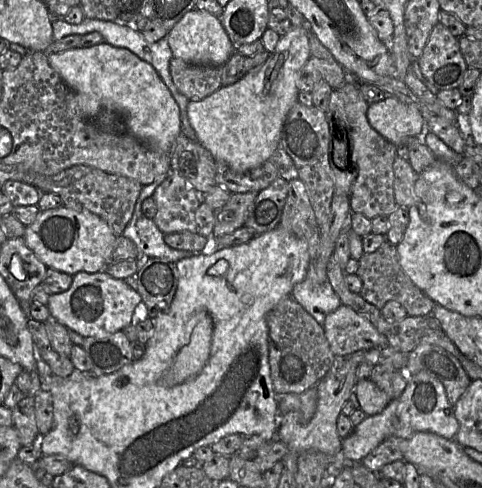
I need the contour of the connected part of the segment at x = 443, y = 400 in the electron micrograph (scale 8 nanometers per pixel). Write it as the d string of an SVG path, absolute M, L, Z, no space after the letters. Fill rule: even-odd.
M418 373L410 377L402 394L390 400L384 410L374 416L368 416L353 432L342 439L342 452L344 456L355 462L360 462L388 437L408 438L417 432L431 432L449 440L454 440L459 431L459 422L454 415L454 406L448 401L441 383L426 373Z

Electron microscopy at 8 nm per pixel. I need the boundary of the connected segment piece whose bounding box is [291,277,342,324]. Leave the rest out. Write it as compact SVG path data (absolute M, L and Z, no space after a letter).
M307 277L294 286L291 297L321 324L328 314L334 312L342 305L340 298L333 290L329 281L324 283L313 283L313 281Z

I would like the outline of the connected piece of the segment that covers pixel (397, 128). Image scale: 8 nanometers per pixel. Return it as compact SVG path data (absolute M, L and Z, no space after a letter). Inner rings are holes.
M390 97L371 104L367 119L373 129L396 147L405 146L409 139L422 137L427 122L415 105Z

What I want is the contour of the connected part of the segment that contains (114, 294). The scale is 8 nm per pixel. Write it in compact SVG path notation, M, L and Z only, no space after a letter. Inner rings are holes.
M105 270L96 273L81 271L73 275L68 290L49 295L47 307L58 323L88 338L108 336L131 325L134 310L140 302L142 298L134 288Z

